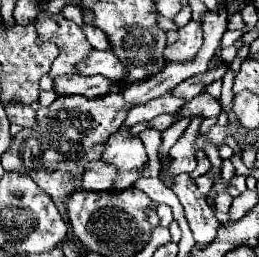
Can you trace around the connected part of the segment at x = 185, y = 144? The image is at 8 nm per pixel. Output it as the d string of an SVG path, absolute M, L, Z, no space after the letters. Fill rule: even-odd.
M194 115L190 119L188 129L182 133L182 137L178 139L178 143L170 149L172 155L172 167L168 169L168 173L162 177L162 181L170 187L172 185L172 175L178 173L190 173L196 169L196 151L194 151L194 139L200 131L204 117L202 115Z

